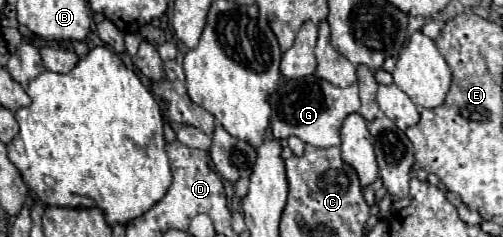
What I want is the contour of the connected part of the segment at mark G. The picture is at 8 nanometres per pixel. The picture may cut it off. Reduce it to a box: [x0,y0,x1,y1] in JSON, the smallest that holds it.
[271,76,359,148]

